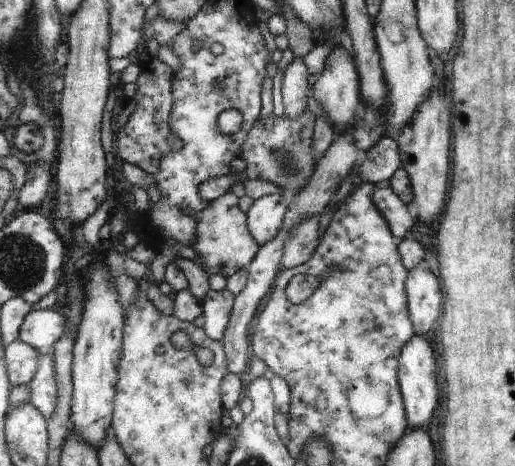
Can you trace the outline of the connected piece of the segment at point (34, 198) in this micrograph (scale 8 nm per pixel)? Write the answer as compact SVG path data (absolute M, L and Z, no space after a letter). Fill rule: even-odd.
M32 162L26 166L26 180L18 192L18 202L23 210L34 210L45 199L51 178L50 162Z

